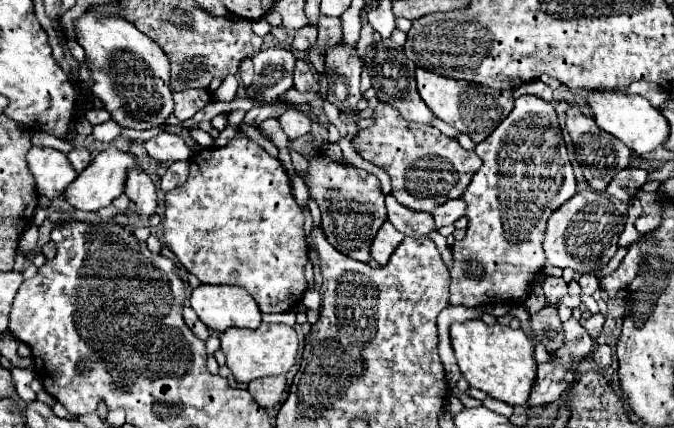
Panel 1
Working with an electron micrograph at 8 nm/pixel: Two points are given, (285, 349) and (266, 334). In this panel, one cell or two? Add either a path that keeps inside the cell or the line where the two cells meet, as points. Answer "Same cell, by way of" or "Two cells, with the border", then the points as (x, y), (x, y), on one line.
Same cell, by way of (276, 343)

